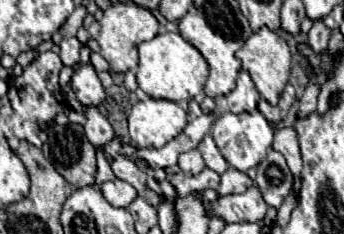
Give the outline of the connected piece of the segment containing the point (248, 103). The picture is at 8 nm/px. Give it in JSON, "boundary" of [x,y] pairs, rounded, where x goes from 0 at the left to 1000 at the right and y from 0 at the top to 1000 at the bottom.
{"boundary":[[[701,299],[689,325],[689,368],[683,385],[672,385],[654,410],[654,444],[660,470],[672,470],[677,487],[701,487],[701,479],[735,479],[747,462],[747,427],[753,427],[753,393],[724,325],[718,299]]]}

